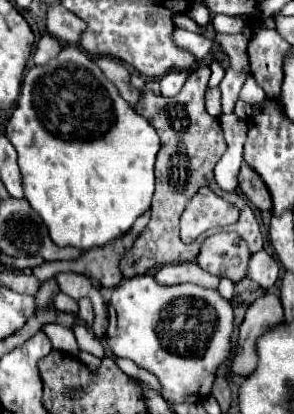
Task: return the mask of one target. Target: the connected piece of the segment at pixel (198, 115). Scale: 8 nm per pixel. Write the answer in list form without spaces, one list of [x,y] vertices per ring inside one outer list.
[[[201,64],[195,66],[189,72],[189,78],[183,86],[183,90],[175,98],[165,98],[157,96],[153,92],[145,92],[143,100],[139,102],[137,110],[147,122],[157,130],[161,138],[161,150],[157,154],[155,162],[155,194],[153,194],[153,204],[151,204],[151,220],[147,228],[137,236],[133,246],[125,250],[123,258],[119,260],[119,270],[123,278],[133,278],[139,274],[153,272],[153,266],[159,264],[171,264],[171,262],[187,262],[195,260],[199,246],[203,242],[203,236],[191,244],[185,244],[179,238],[179,218],[183,214],[183,208],[187,206],[191,194],[197,194],[201,186],[209,186],[215,194],[221,196],[241,208],[241,216],[237,222],[237,232],[241,238],[247,242],[251,254],[263,250],[263,234],[259,228],[259,222],[255,218],[253,208],[249,206],[247,198],[239,194],[239,190],[226,192],[219,188],[213,176],[213,168],[219,162],[219,158],[225,154],[227,144],[223,138],[223,130],[219,126],[219,120],[209,116],[205,110],[205,90],[207,90],[207,80],[209,80],[209,66]]]

